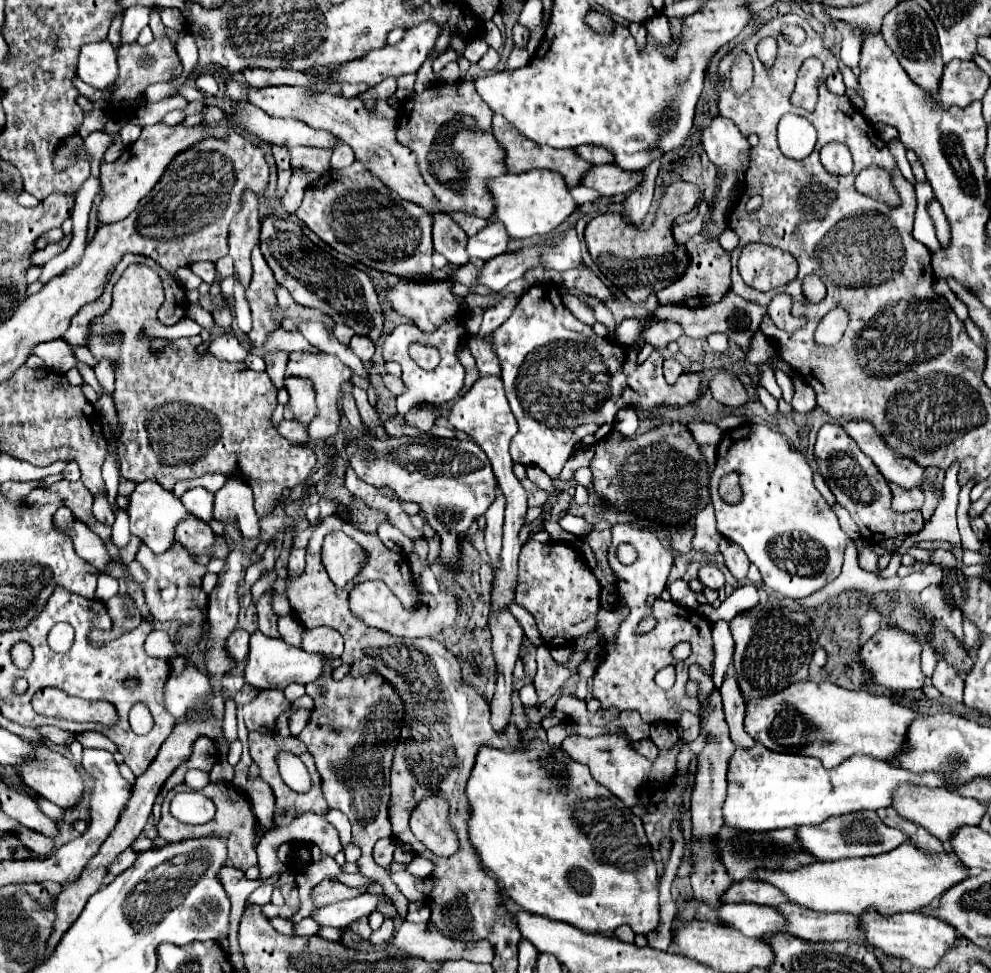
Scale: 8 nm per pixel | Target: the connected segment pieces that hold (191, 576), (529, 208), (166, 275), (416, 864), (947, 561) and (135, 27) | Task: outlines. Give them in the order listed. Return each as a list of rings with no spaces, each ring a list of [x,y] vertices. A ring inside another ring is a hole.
[[[176,542],[164,554],[152,554],[148,546],[140,546],[136,560],[148,570],[148,582],[144,584],[146,590],[146,604],[152,612],[154,620],[180,620],[184,626],[180,628],[180,642],[184,646],[196,646],[202,640],[202,626],[206,624],[206,608],[208,596],[202,590],[202,576],[206,568],[192,560],[188,550]]]
[[[530,170],[524,174],[504,174],[488,182],[490,192],[496,200],[494,218],[500,220],[510,238],[546,238],[550,236],[566,218],[578,210],[576,200],[570,196],[570,190],[552,170]]]
[[[158,268],[156,272],[160,274],[166,290],[166,302],[162,304],[157,317],[164,324],[176,324],[180,318],[184,318],[184,288],[170,272],[162,268]]]
[[[416,856],[408,866],[408,872],[416,874],[416,876],[430,876],[432,870],[434,870],[434,862],[430,862],[428,858],[422,858],[422,856]]]
[[[938,549],[929,551],[930,563],[940,565],[941,567],[953,567],[958,565],[958,561],[955,556],[947,550]]]
[[[132,6],[132,8],[128,8],[128,10],[124,12],[122,32],[120,32],[124,44],[134,42],[134,40],[138,38],[140,30],[142,30],[144,26],[148,26],[148,22],[150,22],[150,12],[152,12],[152,8],[148,8],[148,6]]]

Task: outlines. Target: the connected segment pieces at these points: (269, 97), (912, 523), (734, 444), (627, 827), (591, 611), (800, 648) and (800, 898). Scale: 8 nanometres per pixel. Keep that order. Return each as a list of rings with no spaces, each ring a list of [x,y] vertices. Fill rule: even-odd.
[[[236,78],[226,80],[226,96],[236,102],[246,100],[262,108],[266,114],[280,118],[296,118],[312,128],[322,128],[332,132],[354,150],[356,160],[360,160],[374,176],[378,176],[386,186],[390,186],[400,198],[420,204],[424,210],[428,210],[428,214],[446,214],[446,210],[436,210],[436,196],[420,176],[420,170],[416,166],[416,154],[412,154],[410,148],[398,144],[396,140],[398,112],[392,106],[388,106],[386,100],[376,100],[376,106],[370,110],[366,108],[362,98],[346,100],[328,90],[312,92],[300,86],[268,86],[256,90]]]
[[[824,424],[818,432],[816,446],[814,446],[814,456],[818,462],[818,470],[824,476],[828,488],[836,496],[836,502],[844,506],[850,516],[854,518],[856,526],[860,528],[860,538],[874,546],[890,538],[898,536],[910,536],[918,534],[922,530],[922,514],[920,512],[910,512],[910,514],[896,514],[890,510],[892,502],[892,492],[888,488],[886,478],[872,466],[870,458],[866,458],[864,452],[844,434],[842,426],[838,424]]]
[[[744,422],[738,428],[724,432],[718,444],[716,470],[710,478],[710,496],[716,510],[718,532],[724,538],[742,546],[748,560],[758,566],[762,580],[770,590],[788,598],[806,598],[816,590],[824,588],[840,574],[848,536],[842,532],[838,518],[828,506],[828,502],[814,488],[812,468],[808,466],[806,456],[794,450],[780,432],[764,424],[750,424],[750,422]],[[728,472],[738,472],[740,476],[742,500],[734,506],[722,502],[718,494],[718,482]]]
[[[540,740],[526,742],[522,750],[514,750],[514,752],[482,746],[480,752],[478,752],[472,776],[468,780],[466,794],[468,794],[468,802],[470,802],[470,810],[472,810],[472,816],[468,820],[468,832],[470,832],[472,846],[480,854],[480,860],[484,864],[484,868],[490,874],[494,874],[494,878],[498,882],[504,884],[504,892],[518,906],[526,908],[526,912],[540,914],[540,916],[546,916],[550,920],[572,924],[574,928],[578,928],[582,932],[588,932],[588,934],[614,932],[622,924],[628,924],[634,934],[644,934],[644,936],[658,928],[658,922],[660,922],[660,914],[658,914],[658,872],[656,872],[656,862],[652,860],[652,848],[650,848],[648,838],[646,838],[644,828],[642,828],[642,820],[638,816],[634,816],[632,810],[626,808],[624,802],[620,798],[616,798],[608,788],[598,784],[592,778],[588,766],[572,762],[568,758],[568,754],[564,754],[562,750],[552,752],[548,748],[548,744],[544,744]]]
[[[530,538],[522,546],[518,566],[520,570],[516,604],[526,608],[534,616],[548,648],[568,646],[568,642],[596,630],[596,612],[600,608],[600,584],[582,560],[582,556],[576,552],[576,548],[558,542],[540,544]]]
[[[754,606],[730,620],[730,632],[736,644],[734,670],[738,676],[740,692],[744,696],[744,704],[748,704],[748,698],[764,698],[808,678],[808,666],[812,662],[818,634],[804,610]]]
[[[904,842],[892,852],[870,858],[846,858],[836,862],[818,862],[812,866],[800,866],[798,870],[758,870],[760,880],[774,884],[784,896],[804,908],[816,912],[850,912],[864,914],[864,910],[876,910],[880,916],[892,916],[898,912],[914,912],[934,898],[942,896],[948,888],[960,884],[970,876],[962,866],[954,850],[940,854],[926,854],[924,850]]]

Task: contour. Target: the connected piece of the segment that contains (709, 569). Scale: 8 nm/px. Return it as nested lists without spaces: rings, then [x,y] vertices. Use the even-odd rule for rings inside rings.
[[[704,564],[700,570],[698,570],[698,580],[706,586],[706,588],[712,588],[712,590],[720,590],[724,586],[724,576],[722,572],[716,568],[716,566],[710,566],[710,564]]]

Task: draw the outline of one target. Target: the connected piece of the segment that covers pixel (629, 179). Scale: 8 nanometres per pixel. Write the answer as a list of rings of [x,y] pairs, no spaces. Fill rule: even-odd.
[[[616,164],[594,166],[594,168],[590,168],[590,172],[582,180],[584,186],[594,188],[604,196],[628,194],[640,182],[642,182],[642,170],[628,172],[628,170],[620,170],[620,166],[616,166]]]

